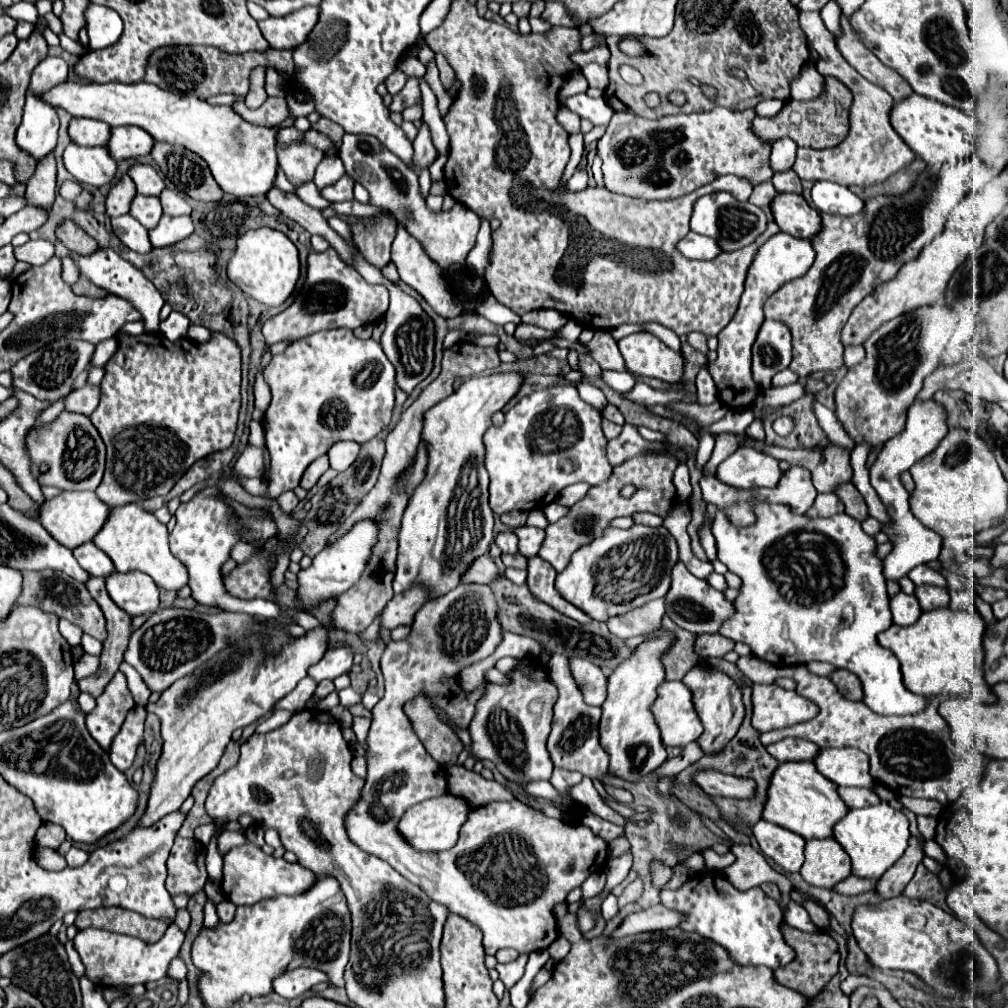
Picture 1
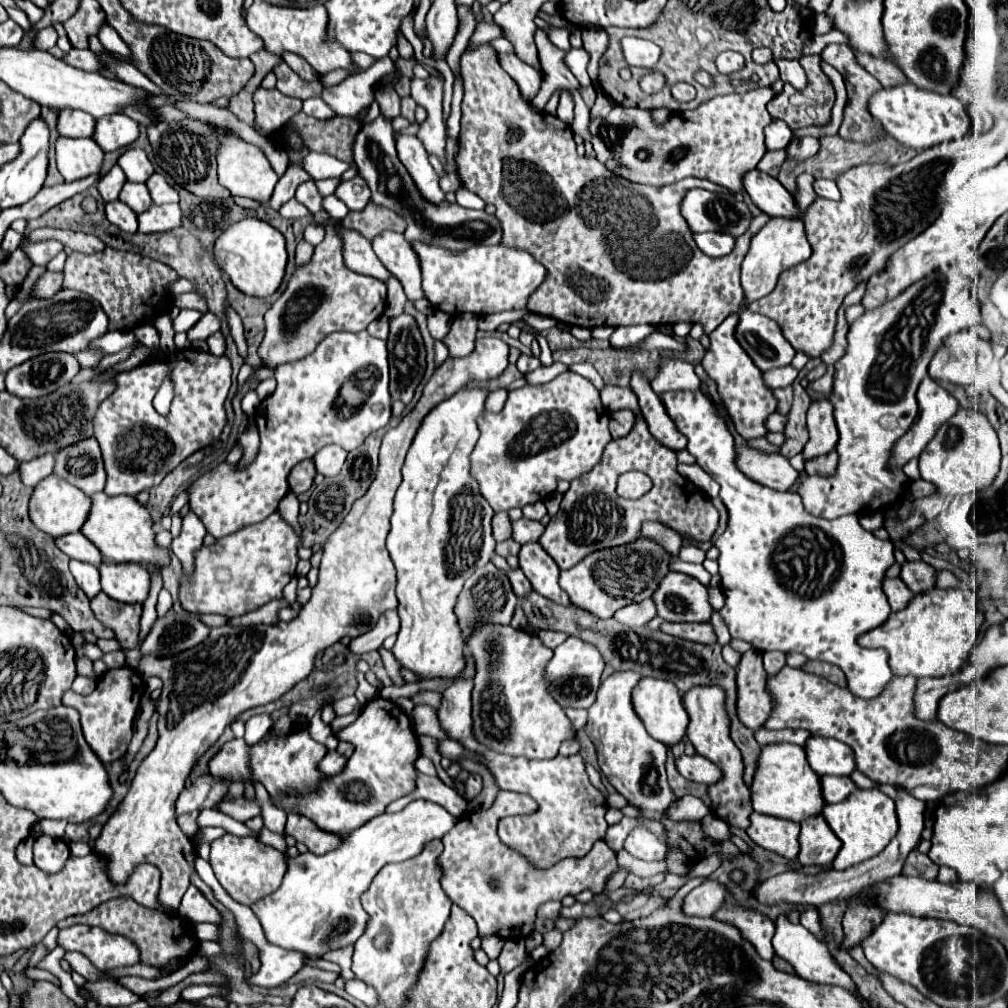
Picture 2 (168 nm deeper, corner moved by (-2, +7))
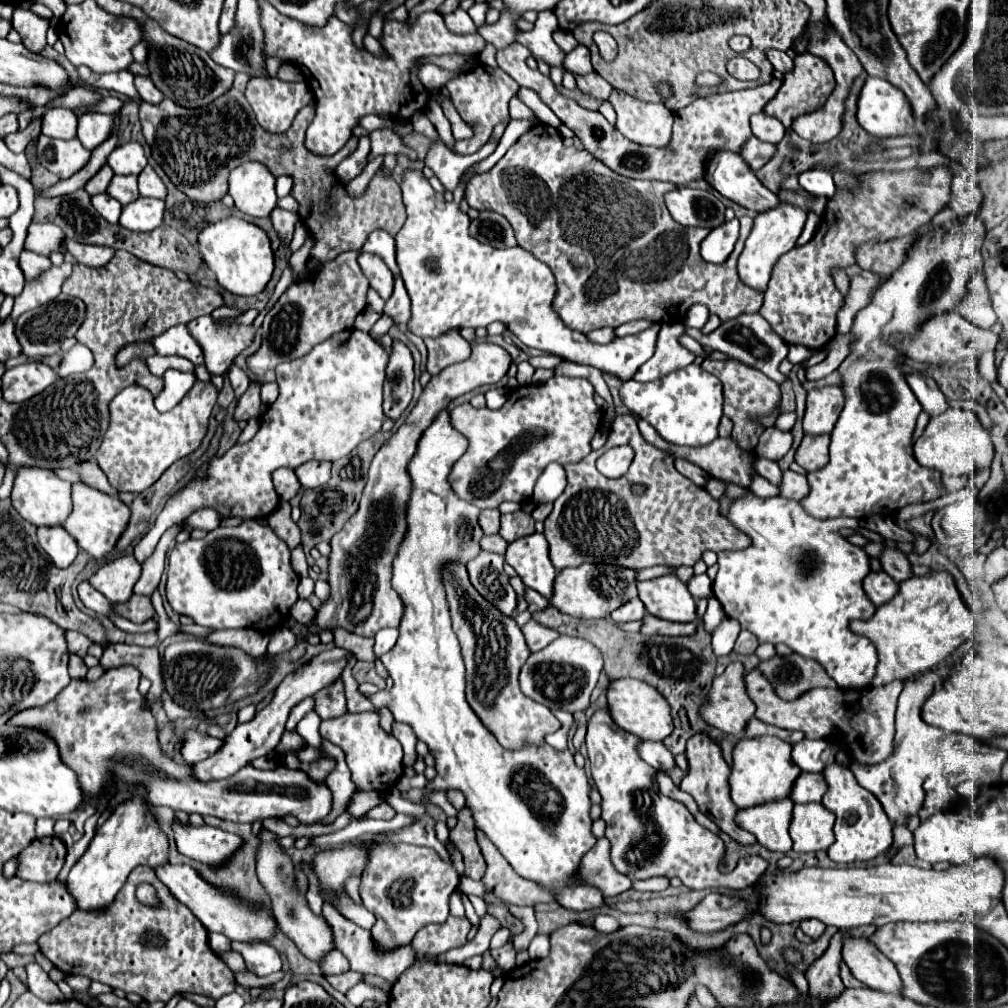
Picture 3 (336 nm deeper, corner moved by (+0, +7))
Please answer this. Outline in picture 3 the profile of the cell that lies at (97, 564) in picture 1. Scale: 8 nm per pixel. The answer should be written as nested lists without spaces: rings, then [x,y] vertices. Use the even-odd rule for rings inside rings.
[[[40,527],[38,541],[40,541],[40,547],[48,553],[48,557],[58,567],[68,567],[80,551],[72,535],[64,533],[62,527]]]

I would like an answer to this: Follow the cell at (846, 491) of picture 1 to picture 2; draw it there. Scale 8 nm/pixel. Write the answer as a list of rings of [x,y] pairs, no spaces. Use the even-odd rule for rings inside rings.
[[[830,451],[828,455],[806,459],[804,471],[808,475],[832,475],[836,471],[836,465],[838,465],[838,455],[836,455],[836,451]]]

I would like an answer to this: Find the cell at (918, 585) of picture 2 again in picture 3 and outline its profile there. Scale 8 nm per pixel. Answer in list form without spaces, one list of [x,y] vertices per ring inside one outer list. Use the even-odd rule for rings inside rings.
[[[886,547],[884,553],[882,553],[882,557],[880,557],[880,561],[882,561],[882,569],[884,569],[892,579],[896,579],[898,583],[900,583],[900,581],[906,581],[906,579],[910,579],[910,577],[914,575],[914,573],[912,573],[912,565],[910,565],[908,557],[906,557],[902,551],[896,551],[896,549]]]

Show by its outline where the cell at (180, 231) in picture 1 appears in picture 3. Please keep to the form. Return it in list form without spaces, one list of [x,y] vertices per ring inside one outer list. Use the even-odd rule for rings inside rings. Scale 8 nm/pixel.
[[[138,197],[134,203],[122,209],[122,217],[120,217],[120,225],[138,233],[152,231],[162,223],[164,223],[164,201],[160,199]]]

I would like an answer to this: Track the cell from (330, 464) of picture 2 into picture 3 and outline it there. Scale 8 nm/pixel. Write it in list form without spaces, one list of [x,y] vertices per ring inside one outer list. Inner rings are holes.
[[[306,461],[296,469],[296,475],[304,489],[314,489],[330,479],[330,469],[332,469],[330,461]]]

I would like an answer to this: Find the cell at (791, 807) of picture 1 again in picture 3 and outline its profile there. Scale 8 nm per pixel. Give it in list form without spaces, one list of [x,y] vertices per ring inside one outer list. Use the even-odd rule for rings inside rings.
[[[756,737],[756,739],[740,739],[734,747],[734,765],[730,775],[730,791],[732,801],[740,807],[754,807],[772,801],[782,801],[790,797],[790,791],[800,777],[800,769],[790,757],[792,745],[776,739],[776,737]]]

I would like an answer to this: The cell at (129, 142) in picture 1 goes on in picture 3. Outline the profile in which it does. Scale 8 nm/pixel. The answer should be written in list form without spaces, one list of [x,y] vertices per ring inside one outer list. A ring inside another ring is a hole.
[[[84,113],[80,115],[80,127],[78,127],[78,139],[86,149],[96,149],[100,143],[104,143],[114,129],[114,115],[104,113]]]

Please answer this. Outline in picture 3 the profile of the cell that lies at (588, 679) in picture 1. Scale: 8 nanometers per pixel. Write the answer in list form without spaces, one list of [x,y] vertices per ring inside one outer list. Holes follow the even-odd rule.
[[[560,635],[542,651],[532,653],[532,657],[526,661],[520,673],[520,687],[530,699],[546,705],[548,709],[562,709],[568,713],[576,713],[588,709],[590,695],[598,683],[600,671],[602,671],[600,651],[592,643]]]

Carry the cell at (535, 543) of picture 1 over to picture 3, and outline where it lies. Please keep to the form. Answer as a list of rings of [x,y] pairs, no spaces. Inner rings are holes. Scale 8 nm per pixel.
[[[516,511],[516,513],[502,515],[502,519],[500,519],[500,535],[506,541],[516,541],[516,539],[532,535],[532,533],[534,533],[534,519],[532,519],[530,513]]]

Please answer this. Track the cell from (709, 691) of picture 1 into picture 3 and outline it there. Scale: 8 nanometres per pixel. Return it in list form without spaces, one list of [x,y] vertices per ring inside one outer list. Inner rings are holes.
[[[696,733],[696,735],[692,735],[692,737],[688,739],[686,757],[688,757],[688,767],[690,767],[690,769],[688,769],[688,773],[684,775],[684,779],[682,779],[682,783],[680,783],[680,789],[686,791],[686,793],[690,793],[690,795],[696,799],[700,811],[706,813],[724,833],[728,833],[730,837],[734,837],[734,839],[740,841],[740,843],[756,843],[756,839],[752,837],[752,833],[740,829],[740,827],[734,823],[734,817],[736,817],[738,807],[736,807],[734,801],[730,799],[730,781],[728,781],[728,777],[730,777],[730,771],[732,771],[732,769],[730,769],[730,765],[724,761],[724,755],[722,755],[720,745],[718,745],[714,739],[710,739],[708,735]]]

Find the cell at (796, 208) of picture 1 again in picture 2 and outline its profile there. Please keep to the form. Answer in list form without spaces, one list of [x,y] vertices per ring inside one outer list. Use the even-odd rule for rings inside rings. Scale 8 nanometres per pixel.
[[[752,169],[742,179],[744,191],[752,203],[770,217],[800,217],[796,201],[790,191],[786,191],[776,177],[770,177],[758,169]]]

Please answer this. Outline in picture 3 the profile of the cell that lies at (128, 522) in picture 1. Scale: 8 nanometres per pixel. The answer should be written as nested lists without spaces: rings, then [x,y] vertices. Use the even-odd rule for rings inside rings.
[[[80,483],[72,485],[72,501],[74,501],[74,509],[72,509],[68,521],[64,521],[62,527],[76,539],[80,549],[88,551],[92,557],[102,559],[108,553],[112,553],[120,535],[128,527],[130,507],[124,505],[118,499],[118,495],[106,495],[102,491],[96,491],[88,485],[80,485]]]

